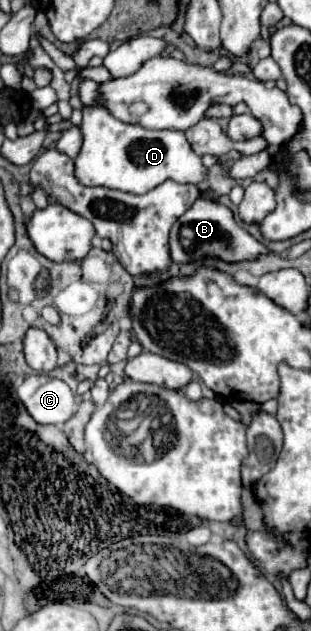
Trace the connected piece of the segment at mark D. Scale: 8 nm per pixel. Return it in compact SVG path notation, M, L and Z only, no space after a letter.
M83 107L83 121L79 125L79 131L83 135L83 145L79 155L75 157L75 177L87 187L101 185L127 193L147 193L165 179L171 179L175 183L199 185L209 177L209 169L203 165L201 155L191 149L183 131L151 131L141 125L127 125L99 107Z

